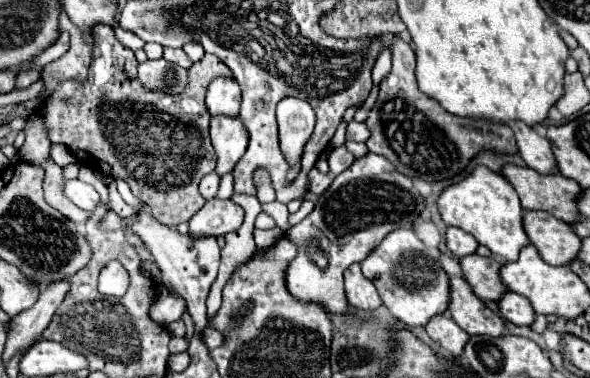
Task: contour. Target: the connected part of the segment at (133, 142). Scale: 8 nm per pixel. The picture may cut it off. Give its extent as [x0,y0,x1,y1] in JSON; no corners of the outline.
[38,25,232,227]

